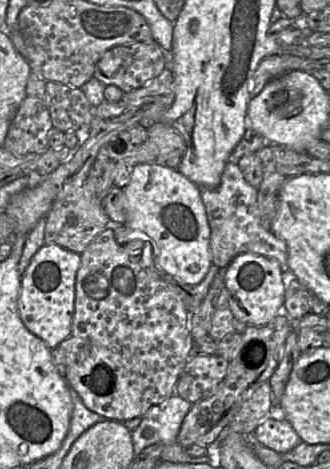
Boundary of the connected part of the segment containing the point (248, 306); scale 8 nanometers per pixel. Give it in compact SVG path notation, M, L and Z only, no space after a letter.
M256 253L239 254L225 269L224 278L229 292L229 308L236 319L247 325L267 325L284 305L287 280L276 260Z

